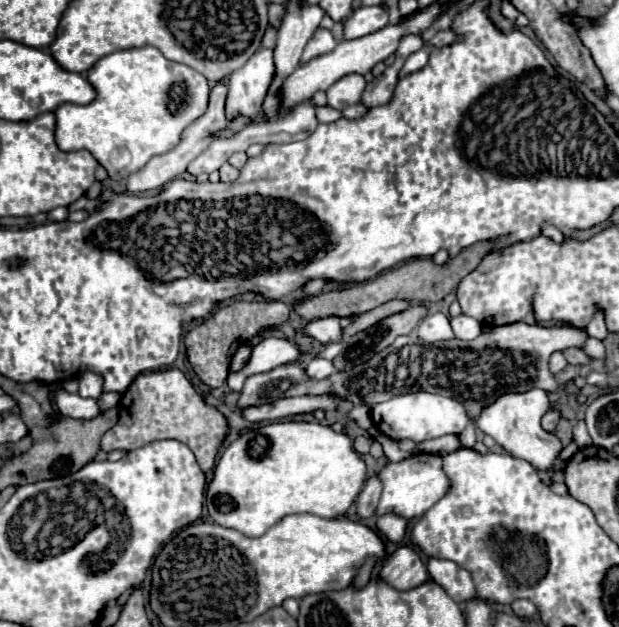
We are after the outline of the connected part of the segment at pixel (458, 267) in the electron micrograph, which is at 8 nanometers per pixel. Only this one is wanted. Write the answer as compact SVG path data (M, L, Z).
M474 243L472 247L464 249L458 257L446 261L444 265L436 265L432 259L412 259L406 261L398 267L394 267L392 271L386 271L382 275L378 275L376 279L364 281L364 283L354 283L348 285L346 289L336 289L336 291L328 291L324 293L324 303L322 303L322 317L354 317L360 313L366 313L370 309L376 309L378 305L390 301L390 299L406 299L406 301L440 301L444 299L448 293L456 291L458 283L472 273L478 263L484 259L484 255L488 253L488 249L492 247L492 243Z

